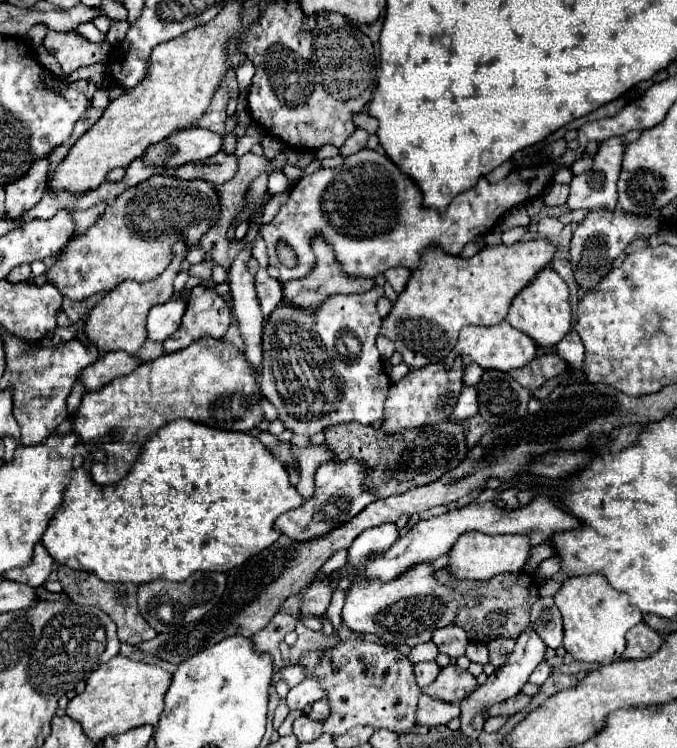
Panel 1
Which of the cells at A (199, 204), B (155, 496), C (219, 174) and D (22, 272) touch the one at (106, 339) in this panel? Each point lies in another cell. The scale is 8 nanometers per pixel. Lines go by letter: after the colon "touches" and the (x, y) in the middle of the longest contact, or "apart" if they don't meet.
A: touches (156, 275)
B: apart
C: apart
D: apart

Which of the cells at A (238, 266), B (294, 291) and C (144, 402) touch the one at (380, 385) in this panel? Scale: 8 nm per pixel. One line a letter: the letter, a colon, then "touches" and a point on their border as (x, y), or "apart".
A: touches (261, 345)
B: touches (325, 298)
C: touches (259, 386)

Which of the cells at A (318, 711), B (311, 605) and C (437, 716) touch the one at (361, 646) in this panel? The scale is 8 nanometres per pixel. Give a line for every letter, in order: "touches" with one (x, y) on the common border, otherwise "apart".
A: touches (328, 707)
B: apart
C: touches (416, 709)

